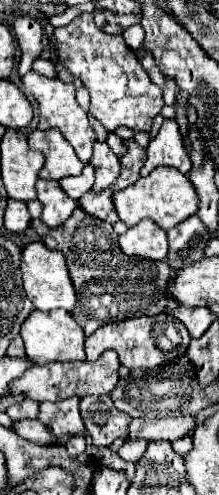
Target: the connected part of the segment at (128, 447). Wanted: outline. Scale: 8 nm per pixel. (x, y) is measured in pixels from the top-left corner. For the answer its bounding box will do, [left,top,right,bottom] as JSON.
[118,440,146,464]

